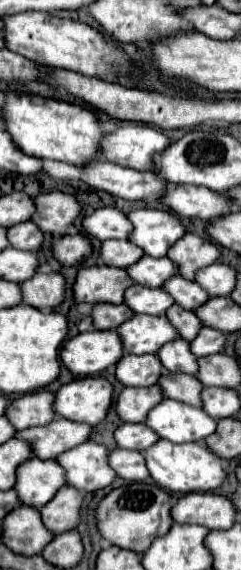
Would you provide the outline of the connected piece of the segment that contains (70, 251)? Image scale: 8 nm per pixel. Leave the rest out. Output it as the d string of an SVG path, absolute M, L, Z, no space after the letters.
M69 234L53 238L51 242L53 256L63 266L77 266L83 262L83 258L91 256L91 242L85 234Z

